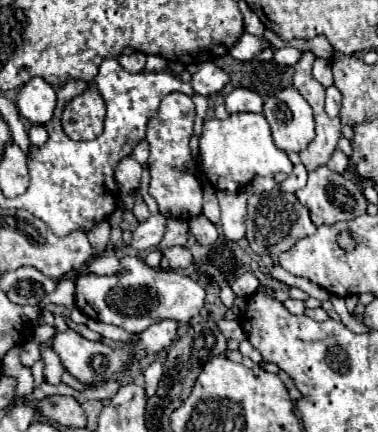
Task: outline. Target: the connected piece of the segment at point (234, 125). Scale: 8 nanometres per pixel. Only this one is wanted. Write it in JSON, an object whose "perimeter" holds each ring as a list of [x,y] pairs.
{"perimeter":[[[232,113],[224,121],[220,119],[204,121],[200,137],[200,153],[206,177],[218,191],[242,189],[256,175],[272,177],[280,171],[286,175],[292,173],[292,163],[288,155],[274,145],[268,121],[264,119],[262,113]]]}

